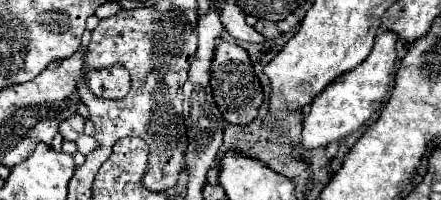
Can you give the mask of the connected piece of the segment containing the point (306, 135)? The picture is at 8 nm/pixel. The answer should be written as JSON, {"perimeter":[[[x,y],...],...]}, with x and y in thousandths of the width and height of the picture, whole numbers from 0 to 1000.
{"perimeter":[[[889,155],[857,165],[844,265],[803,355],[789,355],[785,375],[748,415],[748,435],[739,435],[739,455],[730,455],[712,495],[698,575],[689,585],[685,645],[685,725],[694,745],[739,735],[794,685],[844,585],[844,565],[866,535],[866,495],[884,445],[884,365],[898,305],[898,205],[902,185]]]}

